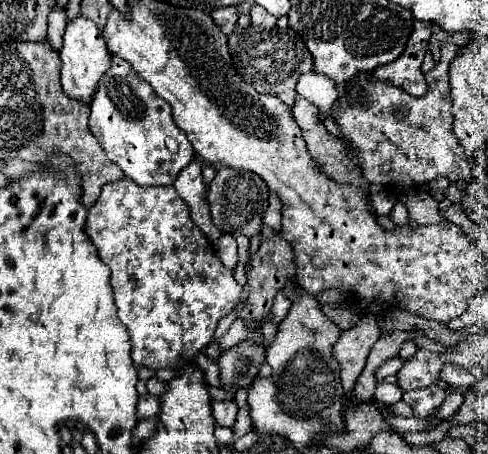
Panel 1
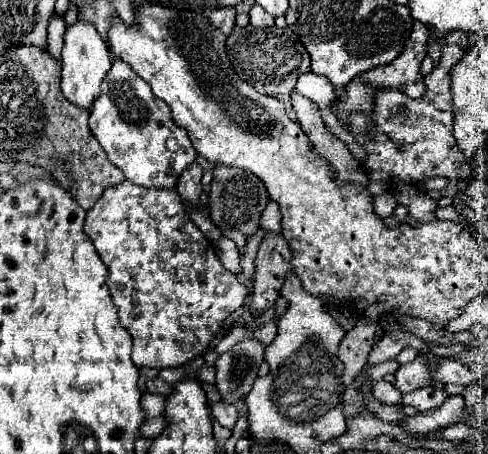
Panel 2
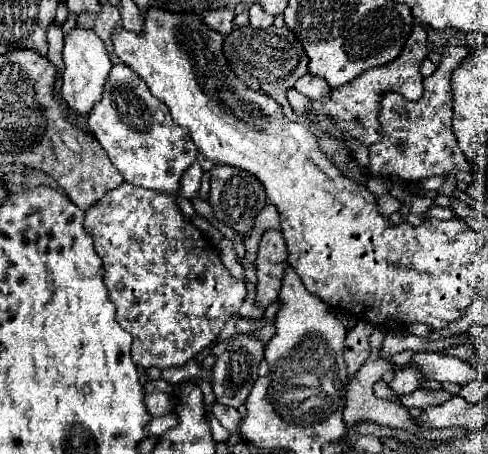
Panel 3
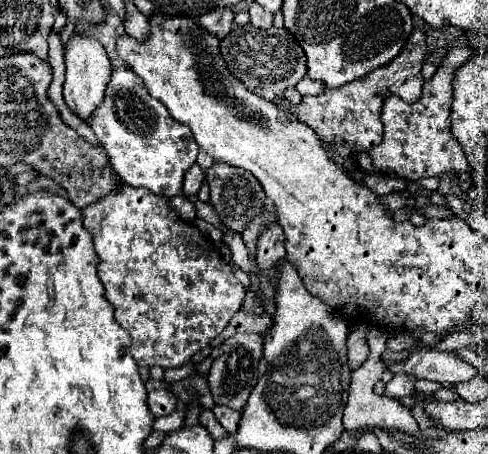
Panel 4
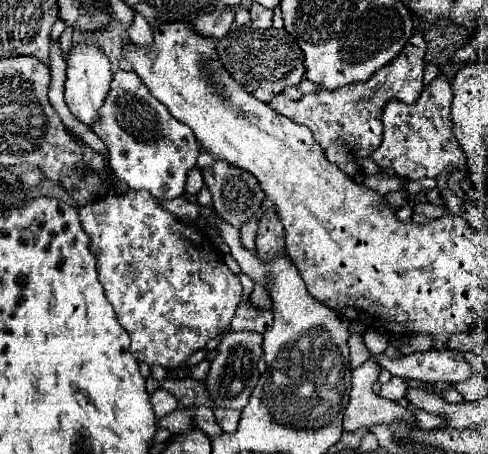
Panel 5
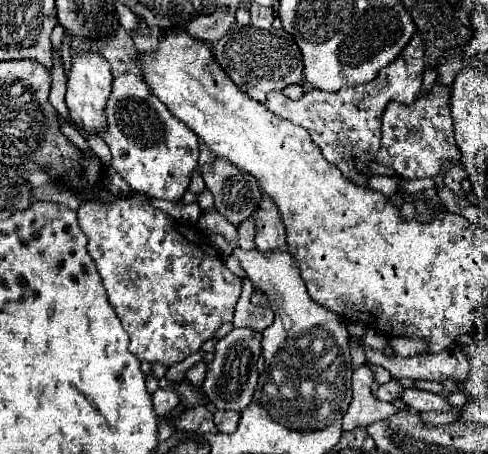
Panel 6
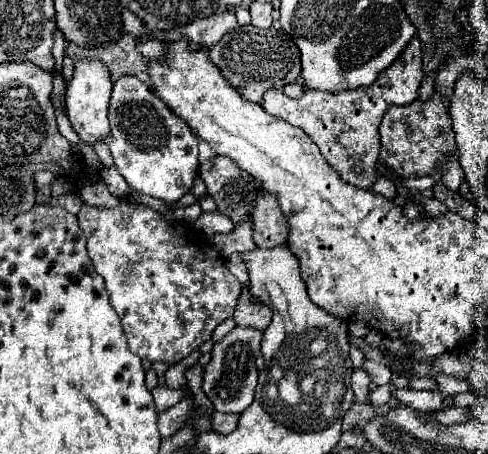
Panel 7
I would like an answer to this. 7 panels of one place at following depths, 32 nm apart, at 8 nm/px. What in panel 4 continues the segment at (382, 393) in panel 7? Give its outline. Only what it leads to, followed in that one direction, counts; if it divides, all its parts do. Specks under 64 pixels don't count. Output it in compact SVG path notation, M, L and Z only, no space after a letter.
M394 374L394 378L386 384L386 396L390 398L402 398L402 396L410 396L414 392L414 382L418 378L412 374Z

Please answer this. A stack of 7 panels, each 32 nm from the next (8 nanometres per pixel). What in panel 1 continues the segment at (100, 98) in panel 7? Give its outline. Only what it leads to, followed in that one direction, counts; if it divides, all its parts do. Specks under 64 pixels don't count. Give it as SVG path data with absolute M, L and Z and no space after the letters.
M78 14L74 20L68 20L60 60L62 60L62 88L68 92L68 96L90 102L100 76L104 74L104 70L108 70L110 52L102 40L98 26L84 14Z

